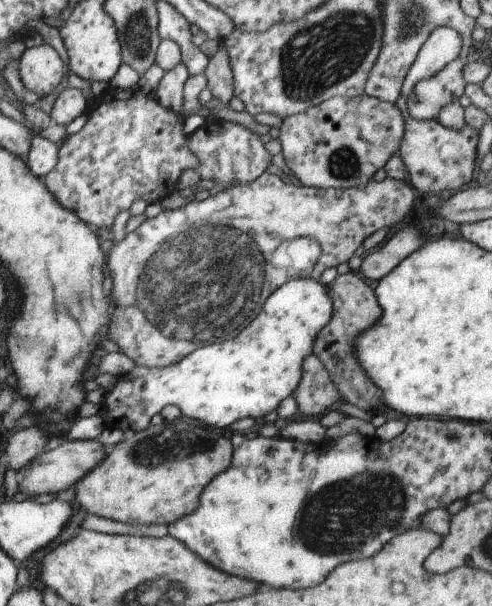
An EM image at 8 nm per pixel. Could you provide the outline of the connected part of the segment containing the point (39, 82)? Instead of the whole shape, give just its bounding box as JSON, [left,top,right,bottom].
[17,44,64,97]

